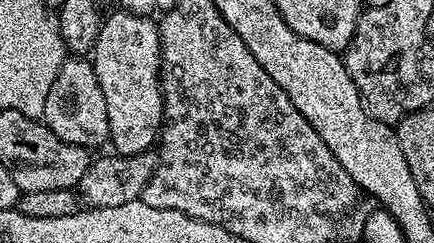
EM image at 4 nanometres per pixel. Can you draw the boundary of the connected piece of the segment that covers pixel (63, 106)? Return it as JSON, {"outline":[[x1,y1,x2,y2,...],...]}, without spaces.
{"outline":[[89,60,63,61,58,78,48,91,44,123,69,145,95,147,94,145,102,144,105,146,109,142,108,107,104,99,104,91,100,91,100,83,96,79,96,71]]}

